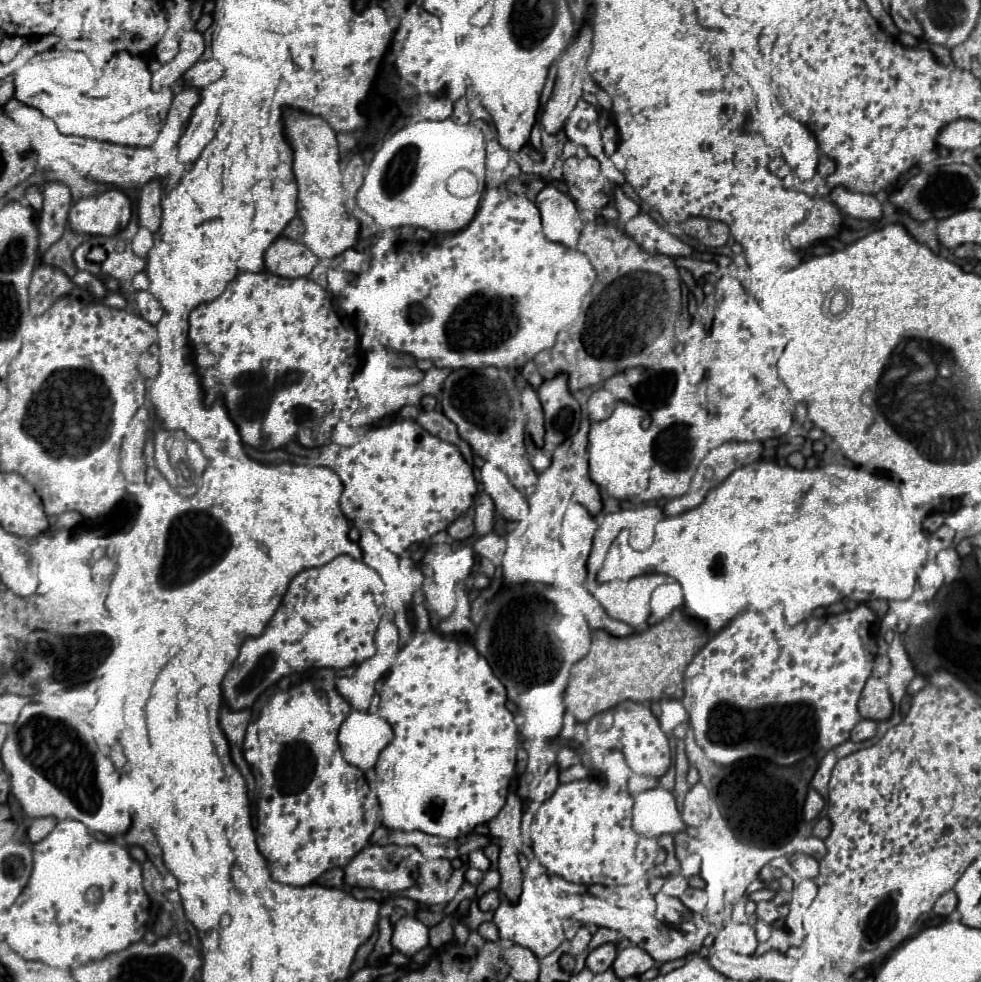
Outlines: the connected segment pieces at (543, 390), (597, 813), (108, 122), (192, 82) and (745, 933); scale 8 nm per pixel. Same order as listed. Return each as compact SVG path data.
M566 373L544 379L536 393L546 417L546 445L556 447L578 431L582 417L580 405L568 389Z
M582 779L558 785L532 821L532 849L536 859L554 875L584 885L628 885L646 877L654 867L658 841L634 831L634 807L628 791L598 793L596 783Z
M52 49L34 55L24 67L18 69L14 75L14 99L52 119L62 135L78 135L128 147L150 147L166 123L166 115L174 97L172 89L166 89L166 93L154 93L150 87L150 77L152 73L148 69L148 61L140 55L132 55L130 51L114 53L104 69L96 71L86 53Z
M214 59L198 61L192 69L186 71L186 75L184 75L184 83L186 83L186 87L202 89L202 87L214 83L216 79L220 79L222 75L224 75L224 67L222 67L222 63L218 63L218 61L214 61Z
M736 925L730 933L730 949L742 955L754 955L758 947L756 931L752 925Z

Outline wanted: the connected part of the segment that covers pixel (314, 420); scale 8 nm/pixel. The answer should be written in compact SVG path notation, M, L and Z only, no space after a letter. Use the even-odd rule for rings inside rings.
M270 271L240 273L228 283L226 291L218 299L202 303L190 313L190 361L200 379L204 405L210 407L220 399L246 445L266 449L268 435L280 435L278 447L286 447L290 441L296 441L302 447L316 449L328 445L336 423L348 421L360 407L360 399L352 387L352 377L360 363L358 339L359 345L364 342L382 343L342 307L342 299L354 281L356 278L342 282L342 289L334 293L306 277L284 279Z

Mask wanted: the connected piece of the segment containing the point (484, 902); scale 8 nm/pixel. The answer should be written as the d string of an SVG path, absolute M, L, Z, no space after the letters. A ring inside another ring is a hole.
M496 889L484 893L484 895L478 899L480 911L494 911L498 905L500 905L500 893L498 893Z

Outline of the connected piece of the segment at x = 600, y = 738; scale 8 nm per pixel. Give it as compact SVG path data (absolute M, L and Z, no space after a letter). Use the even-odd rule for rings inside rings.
M624 701L624 703L618 703L616 707L612 707L604 713L596 713L588 721L588 739L596 741L596 745L602 747L604 751L620 749L626 757L628 767L638 775L660 777L670 767L668 737L660 729L658 719L652 715L652 711L640 703Z

